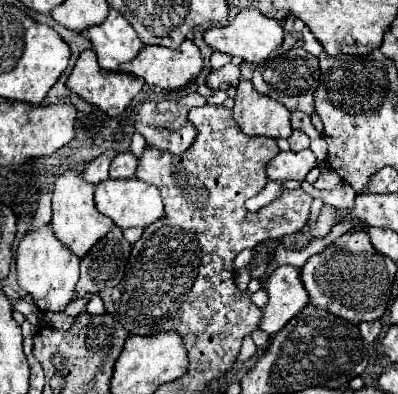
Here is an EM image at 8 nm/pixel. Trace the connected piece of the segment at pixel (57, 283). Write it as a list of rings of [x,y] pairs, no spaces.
[[[50,224],[26,232],[16,250],[18,282],[30,296],[34,296],[38,308],[46,312],[62,312],[74,298],[78,266],[80,258],[74,258],[74,254],[70,254],[70,250],[66,250],[66,246],[62,246],[62,242],[54,238],[54,230],[50,230]]]

